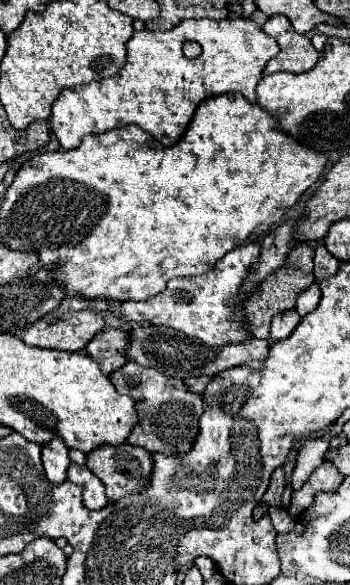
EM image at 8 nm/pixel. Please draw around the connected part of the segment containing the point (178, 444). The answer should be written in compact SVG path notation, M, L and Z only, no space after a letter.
M128 361L124 367L110 375L114 387L130 395L136 401L136 411L140 415L140 423L128 437L130 445L138 445L150 453L164 453L164 455L184 455L192 449L196 435L198 435L198 419L204 413L202 395L190 393L182 379L168 377L156 369L142 367L134 361Z

